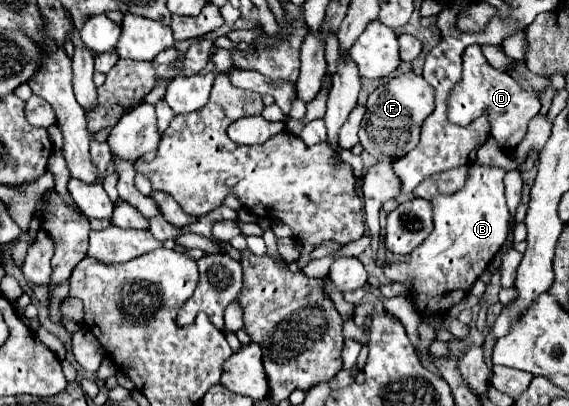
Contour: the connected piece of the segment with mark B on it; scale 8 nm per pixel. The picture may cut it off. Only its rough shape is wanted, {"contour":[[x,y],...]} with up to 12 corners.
{"contour":[[472,164],[430,200],[432,234],[384,266],[410,284],[420,354],[506,242],[506,170]]}

